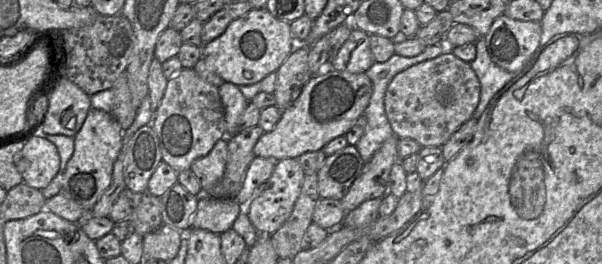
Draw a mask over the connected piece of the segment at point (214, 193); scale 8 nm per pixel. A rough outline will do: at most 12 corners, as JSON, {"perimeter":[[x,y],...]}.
{"perimeter":[[241,130],[227,142],[223,176],[203,196],[235,199],[264,130]]}

